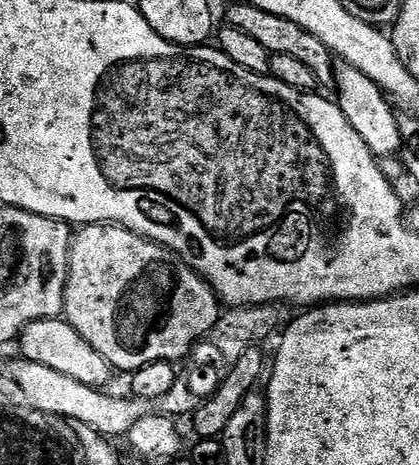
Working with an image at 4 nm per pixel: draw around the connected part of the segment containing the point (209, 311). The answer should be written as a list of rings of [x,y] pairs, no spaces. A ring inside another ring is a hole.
[[[104,223],[102,225],[85,225],[74,234],[71,243],[71,262],[69,263],[69,275],[67,276],[67,290],[65,291],[65,303],[63,304],[65,319],[97,351],[97,355],[104,357],[111,365],[112,370],[127,369],[134,371],[145,367],[154,361],[170,361],[179,363],[179,360],[194,347],[195,341],[199,341],[210,334],[211,329],[219,321],[221,316],[221,302],[214,289],[195,272],[190,269],[183,260],[171,249],[150,241],[148,237],[142,237],[139,233],[129,231],[124,225]]]

